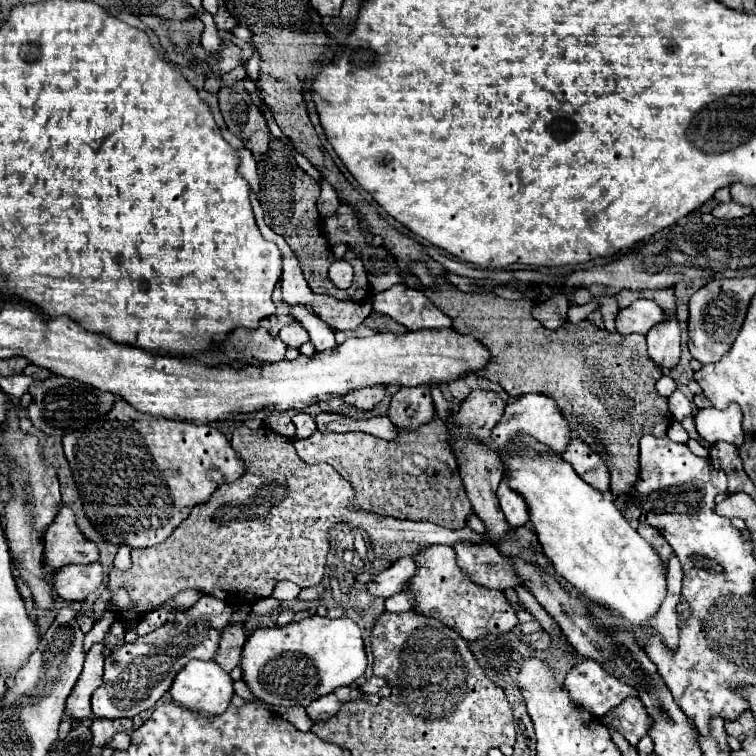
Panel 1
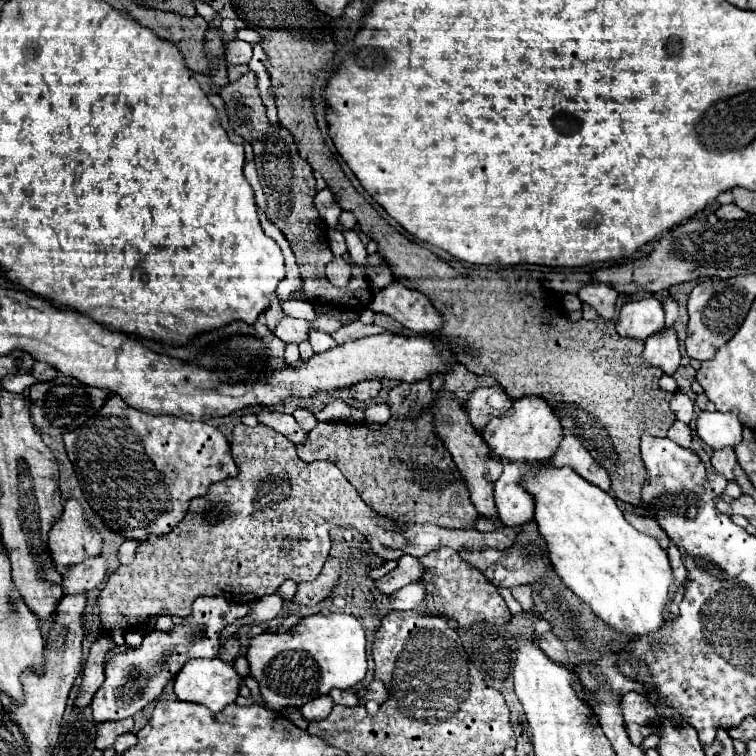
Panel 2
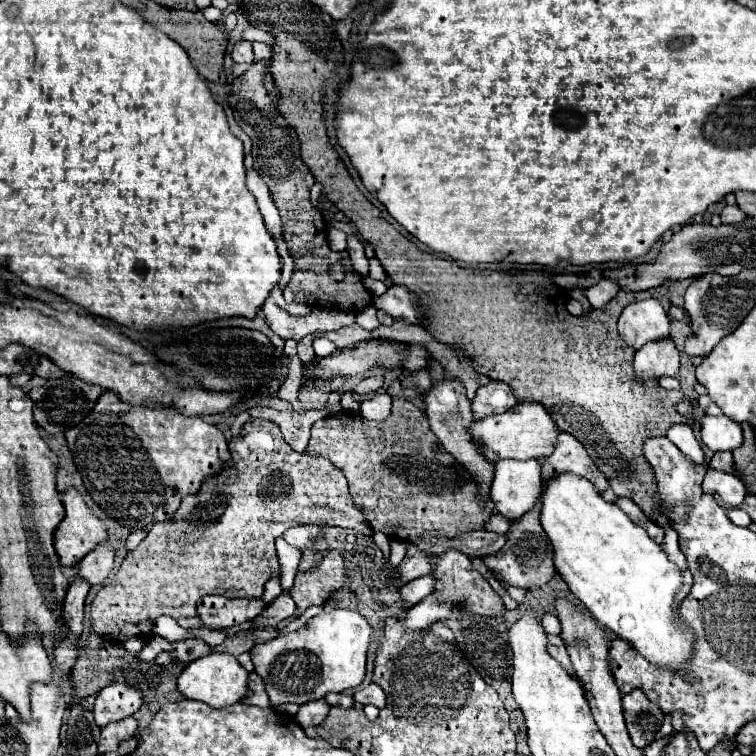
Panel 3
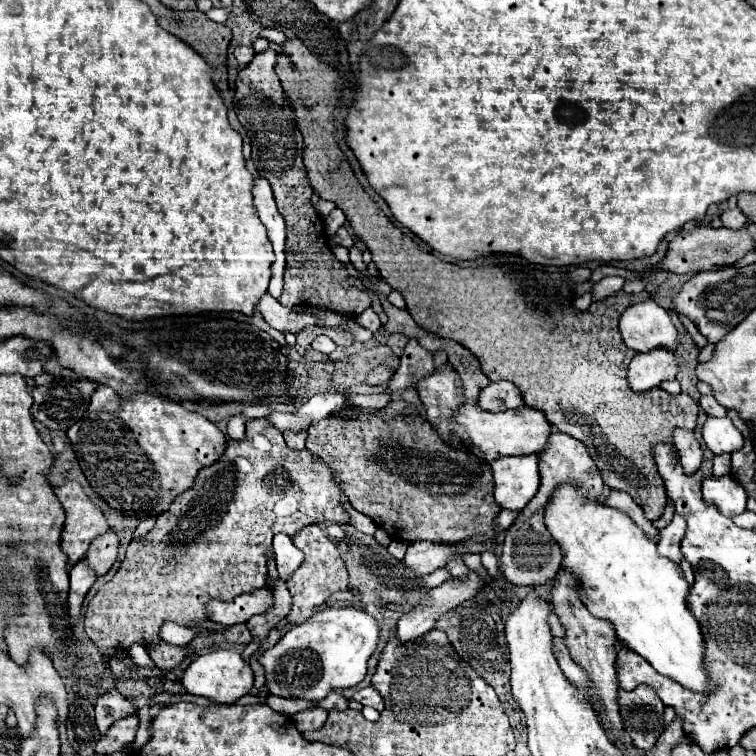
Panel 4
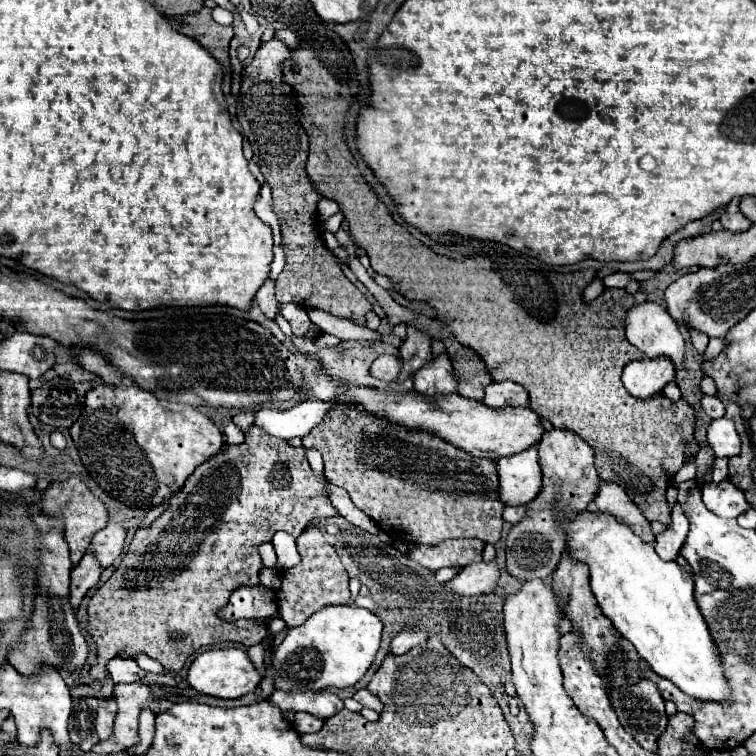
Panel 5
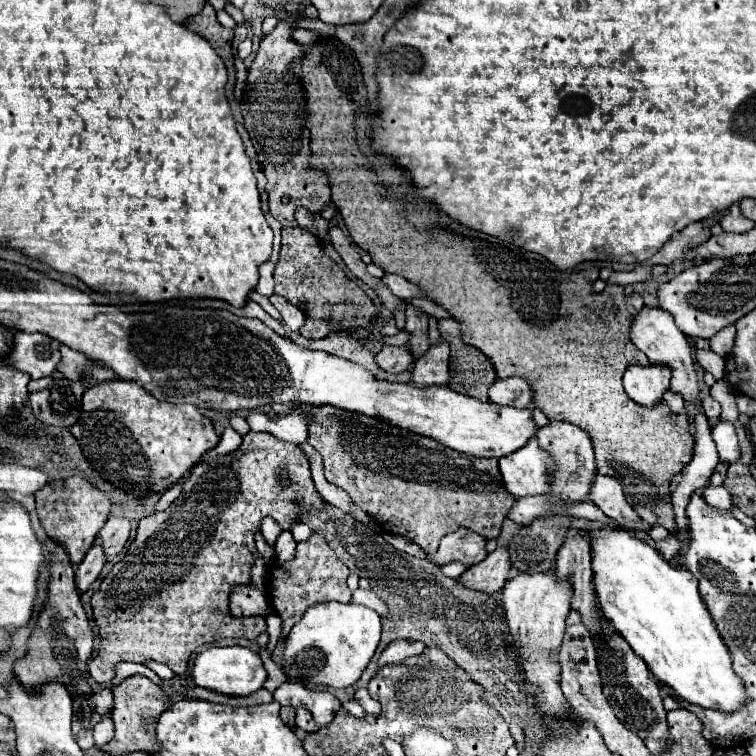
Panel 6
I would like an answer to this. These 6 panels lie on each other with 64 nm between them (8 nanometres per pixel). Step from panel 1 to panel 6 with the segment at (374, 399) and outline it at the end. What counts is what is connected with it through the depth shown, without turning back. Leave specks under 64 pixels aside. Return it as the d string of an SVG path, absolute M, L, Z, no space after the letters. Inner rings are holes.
M384 346L382 352L376 356L376 364L390 374L400 374L410 368L412 356L406 346Z

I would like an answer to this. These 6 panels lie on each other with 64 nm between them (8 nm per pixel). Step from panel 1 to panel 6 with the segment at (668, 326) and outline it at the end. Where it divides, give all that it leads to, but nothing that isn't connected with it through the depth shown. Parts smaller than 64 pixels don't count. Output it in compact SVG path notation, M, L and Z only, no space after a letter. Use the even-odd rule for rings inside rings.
M628 366L624 372L624 390L640 406L654 406L668 390L672 370L668 366Z

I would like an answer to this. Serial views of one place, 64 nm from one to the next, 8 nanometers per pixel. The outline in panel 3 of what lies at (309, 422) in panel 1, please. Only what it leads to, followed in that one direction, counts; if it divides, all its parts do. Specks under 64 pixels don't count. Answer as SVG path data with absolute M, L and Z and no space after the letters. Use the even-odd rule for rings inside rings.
M290 339L285 342L284 355L288 357L288 375L278 391L278 397L292 404L294 412L304 412L299 400L298 393L302 385L303 363L297 354L297 342Z

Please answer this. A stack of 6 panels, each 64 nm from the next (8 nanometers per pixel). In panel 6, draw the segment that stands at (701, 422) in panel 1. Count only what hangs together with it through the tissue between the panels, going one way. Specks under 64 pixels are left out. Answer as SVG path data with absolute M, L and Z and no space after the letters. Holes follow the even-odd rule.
M720 420L716 426L710 428L710 432L712 432L712 440L716 442L716 450L722 462L734 462L740 458L738 436L732 422Z

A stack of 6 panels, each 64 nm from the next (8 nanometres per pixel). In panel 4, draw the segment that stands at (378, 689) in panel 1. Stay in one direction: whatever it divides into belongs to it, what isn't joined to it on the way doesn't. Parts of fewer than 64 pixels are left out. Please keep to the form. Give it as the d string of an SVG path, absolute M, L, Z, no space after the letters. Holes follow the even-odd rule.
M368 686L368 688L362 688L362 690L358 690L358 692L354 692L354 696L352 696L356 702L360 702L360 704L364 704L364 706L372 706L372 708L376 708L378 712L382 712L384 710L384 698L380 696L380 692L378 690L374 690L372 686Z

